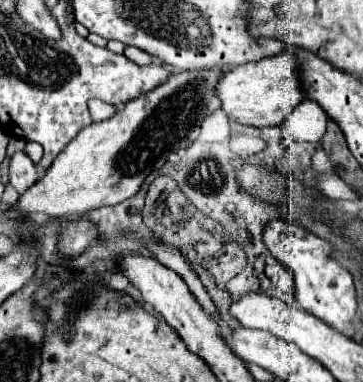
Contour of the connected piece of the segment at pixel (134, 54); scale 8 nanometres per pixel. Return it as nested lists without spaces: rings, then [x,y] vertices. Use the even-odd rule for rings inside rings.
[[[128,46],[126,50],[124,50],[124,56],[130,60],[130,62],[134,62],[134,64],[138,64],[138,66],[146,66],[146,64],[152,64],[152,56],[148,56],[146,52],[142,52],[142,50],[136,50],[134,46]]]

